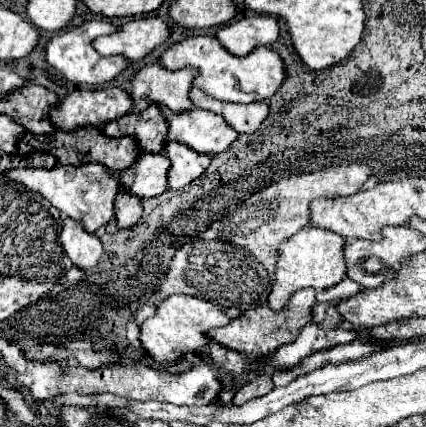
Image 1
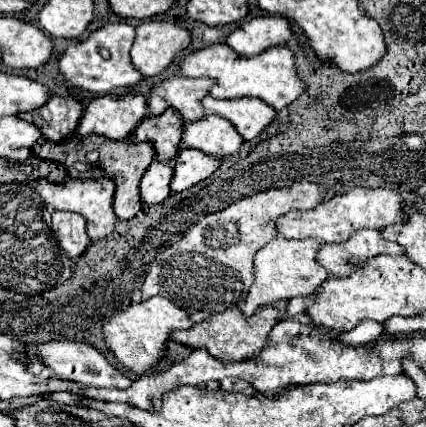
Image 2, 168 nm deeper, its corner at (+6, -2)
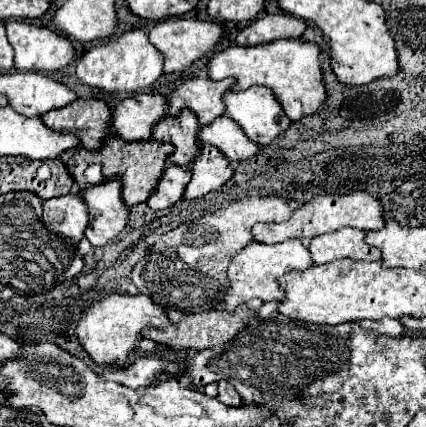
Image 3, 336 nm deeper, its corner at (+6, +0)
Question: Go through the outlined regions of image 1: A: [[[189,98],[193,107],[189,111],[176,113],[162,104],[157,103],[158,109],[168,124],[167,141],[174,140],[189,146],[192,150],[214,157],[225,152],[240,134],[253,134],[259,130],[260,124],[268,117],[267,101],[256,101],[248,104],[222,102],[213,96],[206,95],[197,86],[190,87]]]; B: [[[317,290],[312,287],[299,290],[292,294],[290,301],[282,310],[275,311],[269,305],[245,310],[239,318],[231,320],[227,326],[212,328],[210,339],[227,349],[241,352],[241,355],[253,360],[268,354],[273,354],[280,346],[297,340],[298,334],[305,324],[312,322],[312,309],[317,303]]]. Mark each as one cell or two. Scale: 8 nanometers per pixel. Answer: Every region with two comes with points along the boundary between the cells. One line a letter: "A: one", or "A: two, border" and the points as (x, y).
A: two, border (193, 107), (217, 113), (239, 134)
B: one

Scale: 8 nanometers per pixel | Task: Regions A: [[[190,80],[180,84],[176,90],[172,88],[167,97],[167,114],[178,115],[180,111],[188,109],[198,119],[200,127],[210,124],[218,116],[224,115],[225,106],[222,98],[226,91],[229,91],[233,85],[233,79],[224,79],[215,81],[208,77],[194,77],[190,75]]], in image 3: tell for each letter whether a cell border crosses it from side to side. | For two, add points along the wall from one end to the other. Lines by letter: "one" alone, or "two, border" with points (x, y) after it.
A: one

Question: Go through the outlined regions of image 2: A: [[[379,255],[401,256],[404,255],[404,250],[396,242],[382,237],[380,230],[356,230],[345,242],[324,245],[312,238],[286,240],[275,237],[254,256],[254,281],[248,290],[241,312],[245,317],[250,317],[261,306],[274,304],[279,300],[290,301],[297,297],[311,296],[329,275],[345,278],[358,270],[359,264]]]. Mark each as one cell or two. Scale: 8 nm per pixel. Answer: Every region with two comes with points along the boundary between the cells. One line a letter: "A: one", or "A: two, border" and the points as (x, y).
A: two, border (321, 245), (317, 249), (315, 259), (328, 275)

